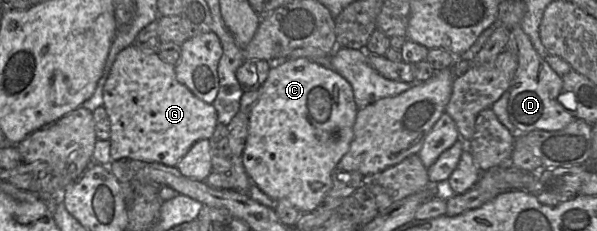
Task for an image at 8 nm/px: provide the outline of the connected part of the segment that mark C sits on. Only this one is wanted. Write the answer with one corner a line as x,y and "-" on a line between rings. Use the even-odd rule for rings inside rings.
306,58
267,61
273,64
249,112
248,135
241,158
252,185
274,201
288,201
301,213
317,209
332,186
332,174
347,153
358,112
349,82
330,66

